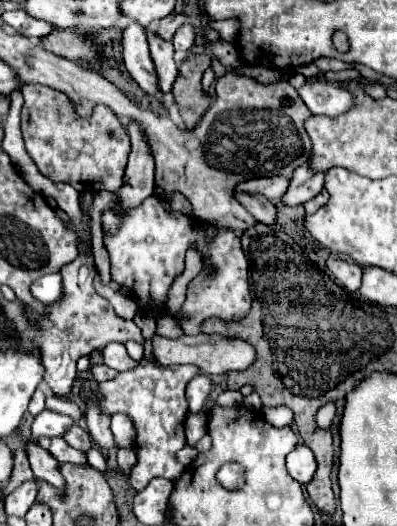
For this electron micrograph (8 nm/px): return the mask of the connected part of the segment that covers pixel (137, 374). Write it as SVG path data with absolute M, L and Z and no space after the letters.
M140 360L138 368L118 374L114 380L98 382L100 396L94 394L94 388L88 380L80 382L80 396L88 404L94 404L106 414L122 412L132 418L136 428L136 454L138 462L130 472L130 484L136 490L142 490L152 478L162 476L174 480L182 474L184 466L176 462L176 450L186 446L184 436L184 420L188 414L188 402L184 396L186 384L198 374L198 368L192 364L176 364L176 366L160 366L148 360Z

